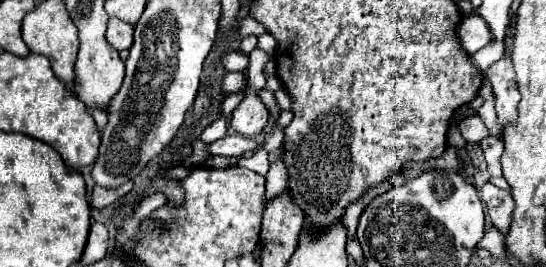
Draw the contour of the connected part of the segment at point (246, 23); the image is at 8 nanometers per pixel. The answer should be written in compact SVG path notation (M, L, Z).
M248 16L248 18L244 18L244 20L240 20L240 34L242 36L248 36L248 34L254 34L254 36L260 36L260 34L264 34L266 32L266 28L260 24L260 22L256 22L252 16Z

